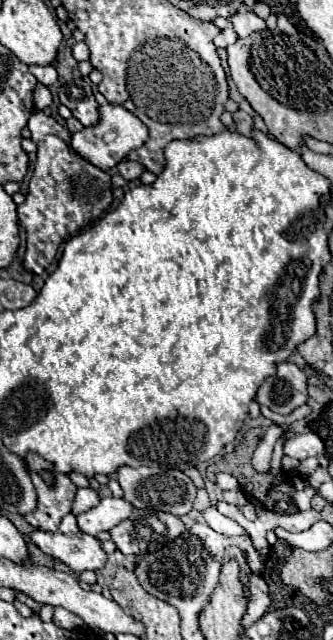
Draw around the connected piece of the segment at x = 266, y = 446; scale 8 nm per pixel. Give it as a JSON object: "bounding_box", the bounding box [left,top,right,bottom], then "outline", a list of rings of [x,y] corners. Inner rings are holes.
{"bounding_box":[253,423,283,471],"outline":[[[273,423],[267,427],[267,433],[263,437],[263,441],[257,445],[255,453],[253,453],[253,467],[257,471],[267,471],[269,469],[269,463],[271,463],[271,453],[273,453],[273,447],[275,447],[275,441],[277,437],[283,433],[283,427]]]}

